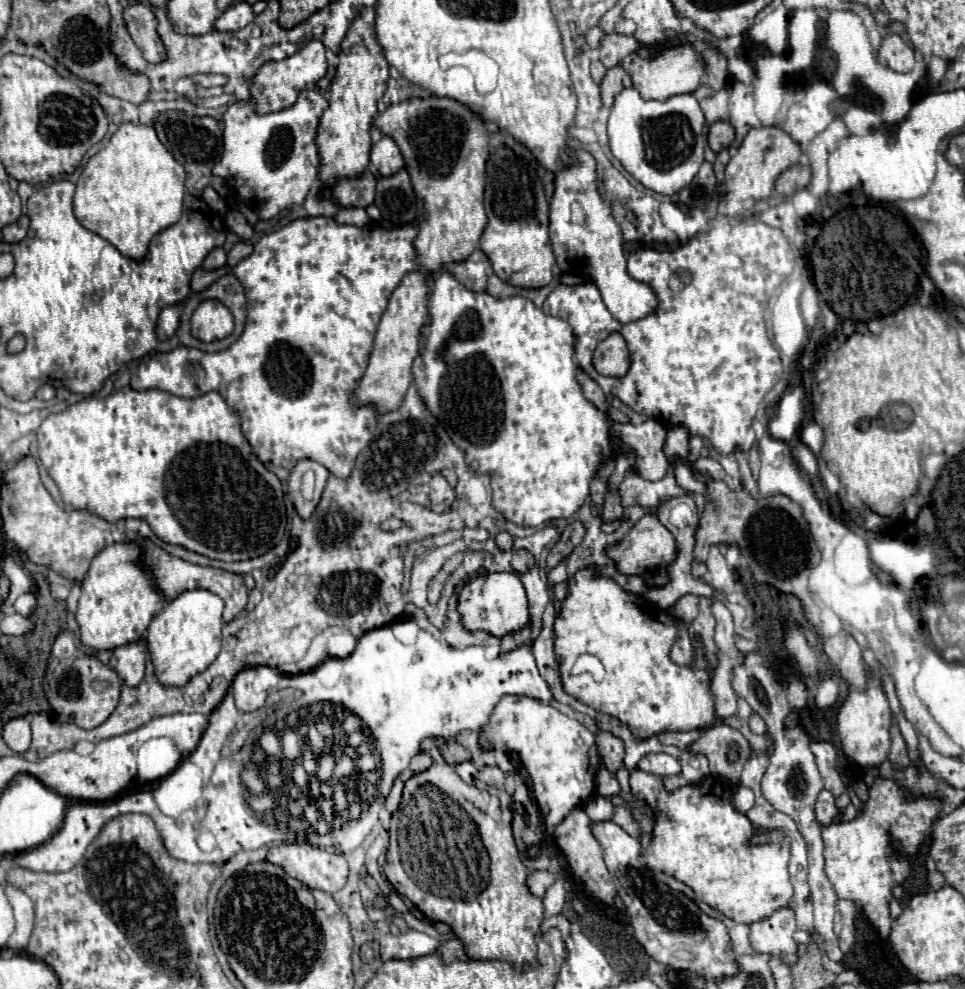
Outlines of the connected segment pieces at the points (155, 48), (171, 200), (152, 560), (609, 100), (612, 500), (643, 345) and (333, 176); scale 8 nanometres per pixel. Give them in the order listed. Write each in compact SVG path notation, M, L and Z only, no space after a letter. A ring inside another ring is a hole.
M140 2L128 4L124 8L124 22L126 22L126 28L128 28L132 40L144 52L146 60L150 60L150 62L164 60L164 48L156 34L156 18L150 8L146 8Z
M124 122L112 134L110 142L100 152L96 152L84 166L80 180L76 184L74 214L84 228L108 240L122 256L140 260L144 258L152 236L180 220L184 180L186 180L186 170L182 168L182 164L174 160L174 156L158 140L154 126Z
M144 540L146 544L146 552L144 552L144 562L146 566L152 570L154 574L154 580L158 584L158 588L164 592L164 596L168 600L176 598L178 594L182 594L184 590L194 590L194 588L204 588L204 590L210 590L214 594L218 594L226 608L224 608L224 620L230 622L236 614L240 614L244 608L246 608L246 602L248 602L248 590L244 586L244 580L242 576L238 574L232 574L232 572L224 572L224 570L218 570L218 568L206 568L206 566L196 566L196 564L190 564L190 562L184 562L180 558L174 558L170 554L166 554L162 548L154 546L152 542Z
M614 66L614 68L610 68L606 72L606 78L600 84L600 88L602 88L602 102L604 102L604 106L612 108L616 94L620 94L626 88L632 88L632 80L630 80L630 76L628 76L628 72L624 68Z
M610 488L608 490L608 496L606 496L606 502L604 502L602 520L604 522L610 522L614 518L622 518L622 512L624 512L624 506L620 502L620 494L618 494L616 488Z
M752 128L746 134L736 156L732 156L732 160L726 166L728 190L718 206L718 216L710 224L710 232L696 234L686 246L680 246L674 252L658 252L652 248L644 248L630 254L630 276L634 280L650 284L658 294L658 308L650 316L630 324L618 322L604 306L602 296L594 284L560 284L550 292L542 310L548 316L566 320L574 328L574 334L578 336L578 364L592 380L598 382L606 396L612 394L620 398L622 404L626 404L638 414L654 416L666 428L684 426L688 428L690 436L700 434L710 438L712 446L720 454L732 454L736 446L744 452L750 450L750 446L756 440L752 430L752 418L758 410L758 404L782 376L780 354L766 334L764 312L774 290L790 276L794 268L794 252L786 236L778 228L760 222L756 216L744 218L742 214L750 210L758 200L770 196L780 172L798 164L800 156L800 144L794 142L782 128ZM612 332L620 332L624 336L632 356L632 366L628 374L620 378L600 376L592 366L592 354L598 342L608 338Z
M364 8L348 28L340 46L340 64L330 86L330 106L324 110L318 126L318 152L320 152L320 178L324 186L334 184L338 178L362 174L370 164L370 126L378 114L376 104L382 98L388 82L388 62L374 34L374 8Z

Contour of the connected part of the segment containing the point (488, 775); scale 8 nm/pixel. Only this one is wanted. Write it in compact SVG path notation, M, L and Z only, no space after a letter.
M484 766L480 770L480 780L484 780L486 784L490 784L494 788L502 788L504 786L504 772L498 766Z

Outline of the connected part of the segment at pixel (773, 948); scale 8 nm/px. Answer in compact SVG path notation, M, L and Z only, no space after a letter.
M780 908L770 918L750 924L750 944L754 952L780 958L784 964L798 962L798 942L794 940L794 910Z

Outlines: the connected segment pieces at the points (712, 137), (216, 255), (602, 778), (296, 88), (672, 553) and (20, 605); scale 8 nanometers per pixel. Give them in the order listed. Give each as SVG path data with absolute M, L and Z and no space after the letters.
M714 122L710 126L710 132L708 132L708 144L714 152L720 152L724 148L728 148L734 140L734 126L730 122Z
M214 248L214 250L206 256L202 268L206 268L206 270L216 270L216 268L222 268L224 264L226 264L226 252L224 252L224 248Z
M604 764L598 768L596 774L596 792L600 796L618 796L620 794L620 782L614 772L610 772Z
M310 40L294 56L262 64L262 68L254 74L252 84L250 84L250 98L254 100L256 112L268 114L268 112L280 112L284 108L290 108L296 102L300 90L316 84L326 74L326 68L328 64L326 64L326 54L324 54L324 44L320 40Z
M654 512L650 514L644 514L636 524L634 528L628 532L628 538L626 540L620 540L612 546L606 548L606 554L608 558L616 564L618 572L620 574L626 574L626 576L642 576L642 578L652 578L652 576L658 576L660 568L668 568L676 562L678 558L678 542L676 538L660 524L658 516Z
M28 592L28 594L22 594L22 596L16 600L14 608L16 608L22 616L28 616L28 614L34 610L34 604L36 604L36 600L34 600L34 596Z

